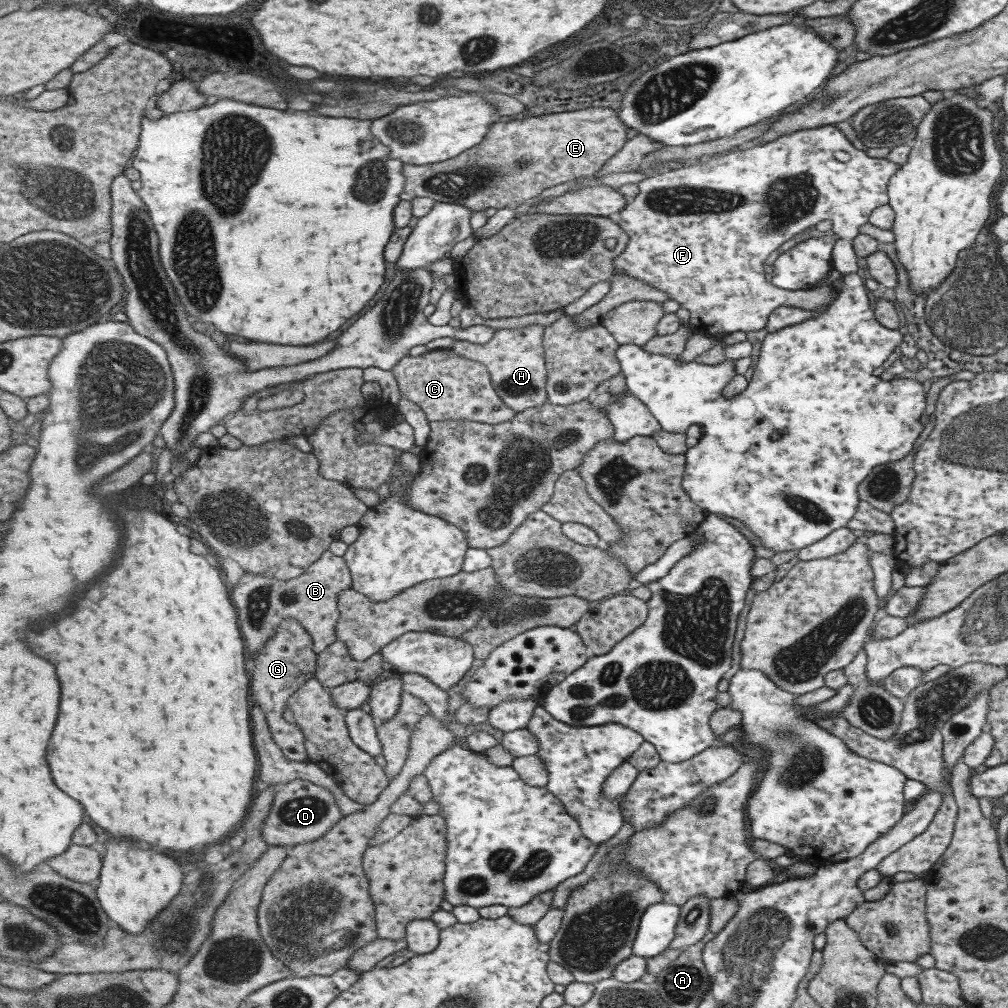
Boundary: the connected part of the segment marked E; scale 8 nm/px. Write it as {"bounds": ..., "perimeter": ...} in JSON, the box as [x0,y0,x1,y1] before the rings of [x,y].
{"bounds":[402,107,627,211],"perimeter":[[[588,107],[574,111],[538,116],[515,117],[508,122],[493,123],[487,136],[477,146],[461,153],[459,157],[433,165],[405,165],[405,190],[402,200],[431,197],[436,202],[461,203],[474,211],[485,208],[517,208],[529,198],[539,196],[545,188],[565,184],[581,176],[595,175],[627,141],[627,127],[620,123],[618,111],[604,107]]]}

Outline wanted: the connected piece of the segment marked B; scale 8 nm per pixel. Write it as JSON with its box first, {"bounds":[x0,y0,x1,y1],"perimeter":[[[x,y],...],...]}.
{"bounds":[233,551,352,673],"perimeter":[[[325,551],[300,577],[278,580],[245,572],[242,581],[233,587],[233,602],[241,614],[241,630],[245,634],[246,649],[251,662],[247,664],[252,673],[252,656],[261,650],[276,633],[276,628],[287,619],[297,619],[311,633],[317,654],[337,640],[336,626],[340,621],[340,596],[352,588],[352,571],[344,556]]]}

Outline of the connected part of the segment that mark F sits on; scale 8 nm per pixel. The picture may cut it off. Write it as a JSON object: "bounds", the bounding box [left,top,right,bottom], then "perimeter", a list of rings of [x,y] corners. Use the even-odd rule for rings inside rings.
{"bounds":[613,125,900,334],"perimeter":[[[820,125],[810,129],[803,129],[792,132],[788,135],[781,135],[771,142],[762,143],[759,146],[752,146],[746,149],[739,149],[729,151],[727,153],[713,156],[705,162],[697,162],[695,164],[680,166],[678,169],[665,170],[659,173],[652,173],[647,175],[646,179],[639,181],[638,193],[633,197],[633,200],[626,204],[623,209],[618,213],[618,223],[620,229],[625,231],[628,235],[628,242],[625,245],[623,253],[619,254],[613,260],[613,269],[623,271],[627,277],[637,279],[651,287],[661,291],[679,303],[681,308],[689,311],[691,320],[699,320],[699,328],[695,332],[701,332],[701,328],[709,326],[713,332],[723,334],[731,334],[733,332],[751,332],[759,331],[766,327],[768,315],[777,308],[777,306],[794,306],[802,308],[801,310],[817,310],[821,305],[827,305],[833,302],[833,290],[830,286],[817,286],[805,290],[784,290],[776,288],[765,280],[763,272],[763,262],[771,254],[771,252],[783,242],[787,242],[789,238],[803,232],[809,226],[815,226],[821,220],[831,220],[831,232],[837,236],[834,245],[832,246],[831,261],[833,269],[839,272],[840,276],[849,275],[850,272],[856,272],[857,255],[852,248],[852,240],[858,235],[857,229],[861,225],[868,222],[868,216],[879,206],[883,206],[888,202],[886,197],[886,184],[889,177],[895,174],[895,171],[900,167],[898,164],[893,164],[884,158],[871,158],[865,152],[855,149],[839,129],[833,125]]]}

